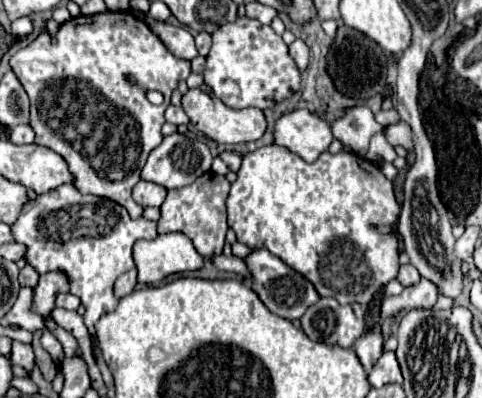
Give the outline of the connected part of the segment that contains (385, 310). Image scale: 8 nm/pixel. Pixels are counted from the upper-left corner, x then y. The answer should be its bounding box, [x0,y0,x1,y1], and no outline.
[382,279,438,317]

